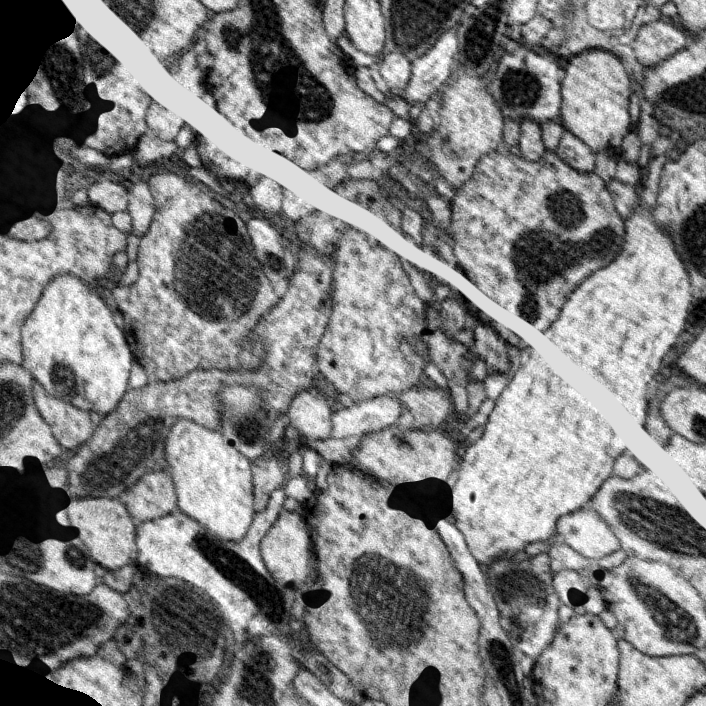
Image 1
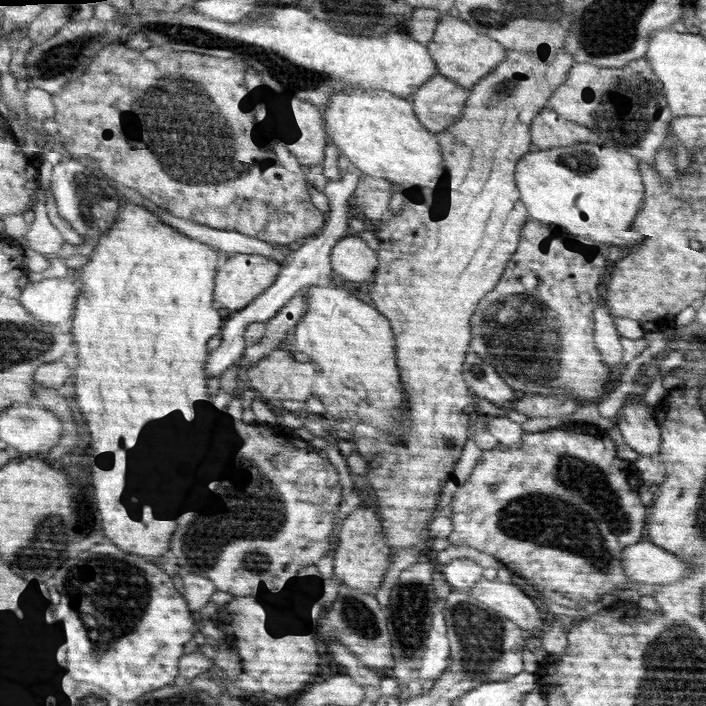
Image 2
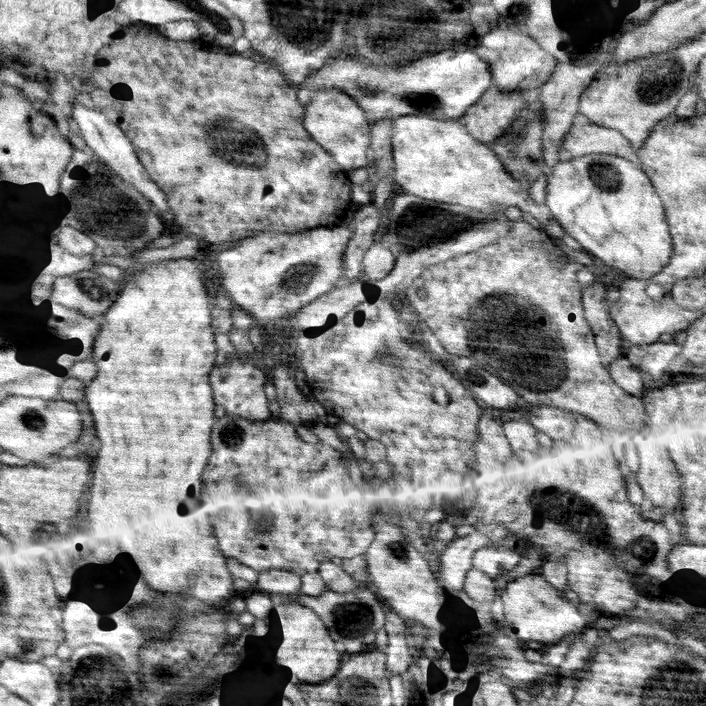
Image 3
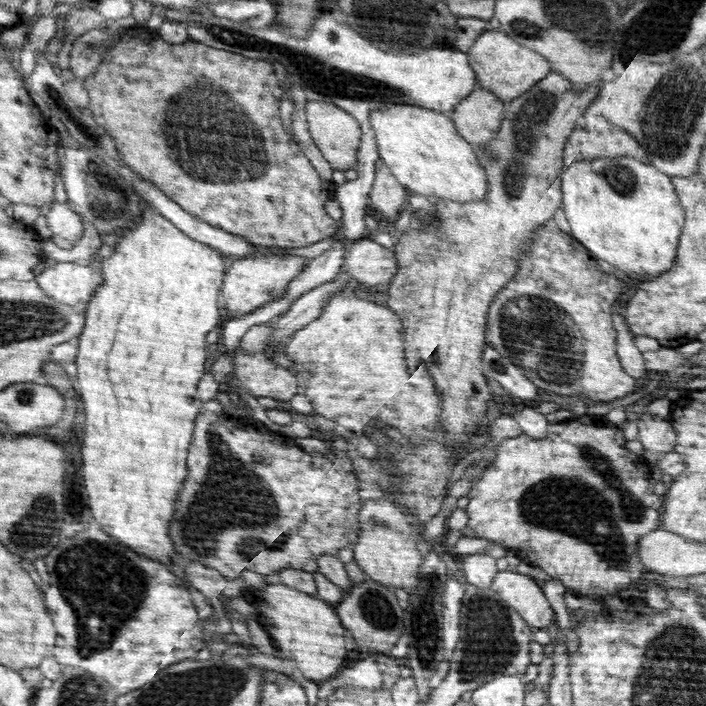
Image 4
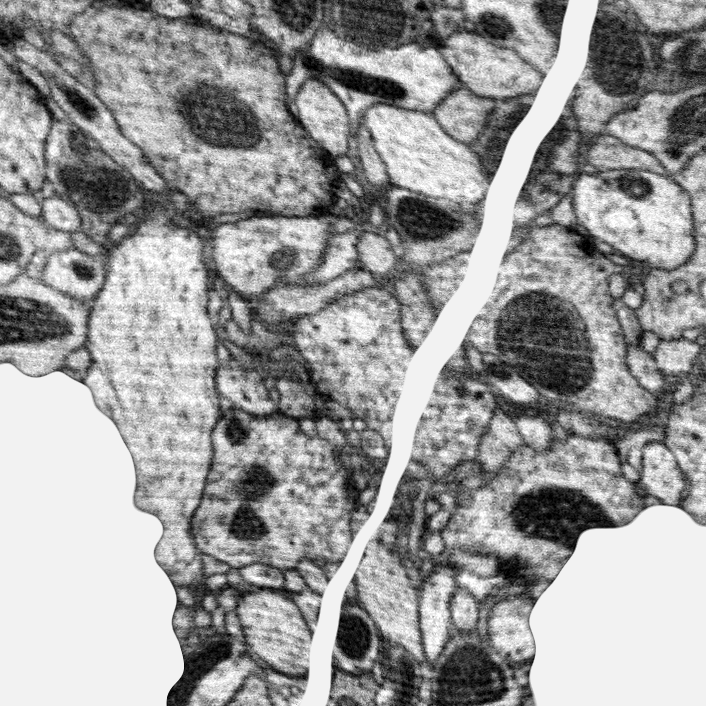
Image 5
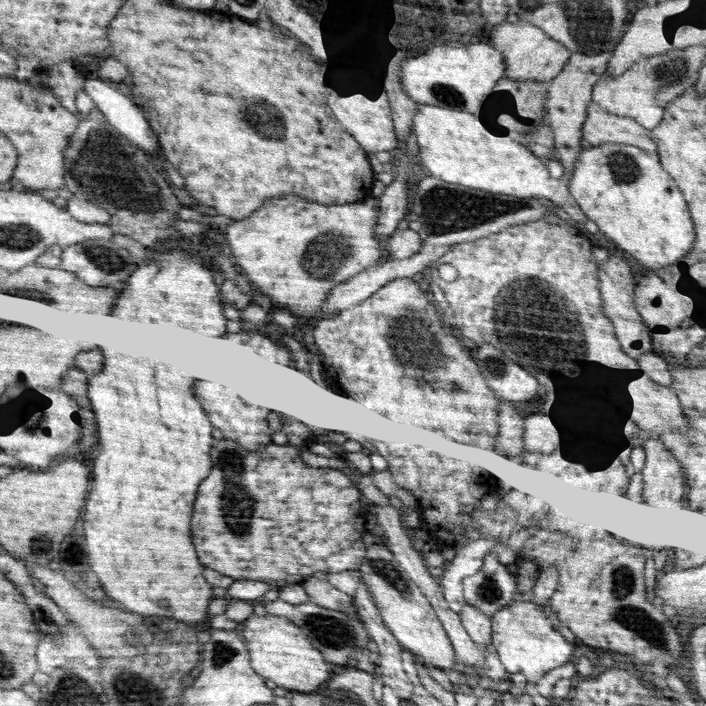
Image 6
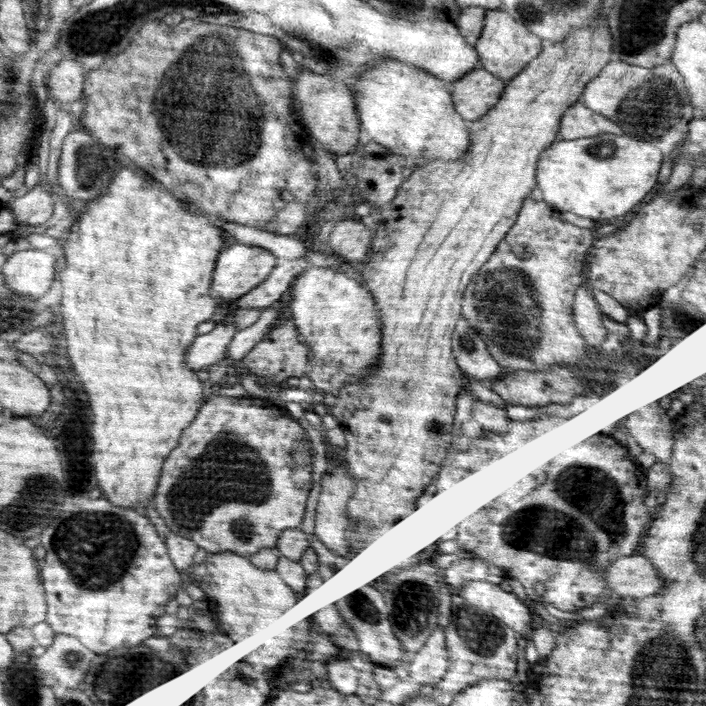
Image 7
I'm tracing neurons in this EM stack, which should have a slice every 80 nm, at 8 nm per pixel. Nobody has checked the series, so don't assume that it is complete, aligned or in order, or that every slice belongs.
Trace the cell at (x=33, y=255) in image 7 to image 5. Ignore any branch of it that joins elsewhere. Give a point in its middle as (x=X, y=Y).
(x=74, y=272)

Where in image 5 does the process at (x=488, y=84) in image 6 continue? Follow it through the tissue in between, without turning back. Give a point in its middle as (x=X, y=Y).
(x=415, y=78)

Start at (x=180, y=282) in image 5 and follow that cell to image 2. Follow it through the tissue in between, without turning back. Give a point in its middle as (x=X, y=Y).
(x=144, y=323)

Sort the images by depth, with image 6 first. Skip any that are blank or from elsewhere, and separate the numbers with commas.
6, 3, 5, 1, 4, 2, 7

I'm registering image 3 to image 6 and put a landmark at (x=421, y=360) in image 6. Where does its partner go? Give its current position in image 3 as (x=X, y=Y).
(x=406, y=373)

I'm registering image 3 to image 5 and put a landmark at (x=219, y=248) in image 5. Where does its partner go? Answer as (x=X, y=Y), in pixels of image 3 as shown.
(x=232, y=270)

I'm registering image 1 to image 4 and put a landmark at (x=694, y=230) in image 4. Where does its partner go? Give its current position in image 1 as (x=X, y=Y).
(x=20, y=309)

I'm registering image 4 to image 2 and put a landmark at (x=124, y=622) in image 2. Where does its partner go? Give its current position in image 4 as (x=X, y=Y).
(x=119, y=608)

